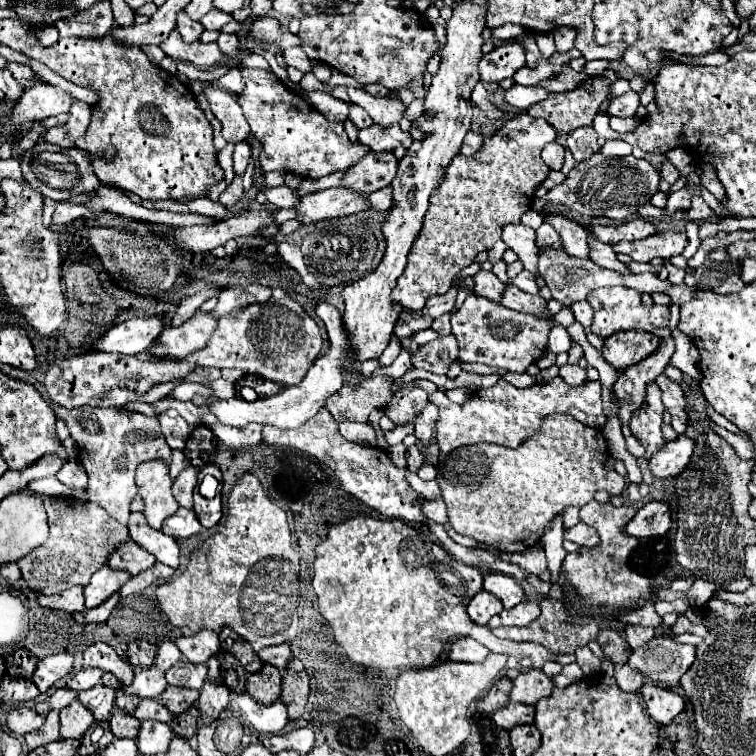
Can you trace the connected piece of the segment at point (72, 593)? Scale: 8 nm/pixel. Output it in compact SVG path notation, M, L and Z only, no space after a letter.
M71 587L59 595L39 595L37 603L41 607L49 607L49 609L63 609L67 613L75 613L75 611L83 611L85 609L85 599L83 599L83 589L85 587Z

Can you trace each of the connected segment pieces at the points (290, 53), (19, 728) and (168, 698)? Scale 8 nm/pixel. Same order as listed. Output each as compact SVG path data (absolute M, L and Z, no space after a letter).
M289 47L289 49L285 49L285 51L283 51L283 59L285 59L287 65L297 67L297 69L303 71L303 73L309 73L309 71L311 71L311 63L309 63L307 55L305 55L303 51L299 51L299 47Z
M15 707L7 715L7 725L15 735L25 735L29 731L37 731L45 723L45 717L29 707Z
M167 685L165 693L161 695L161 701L163 701L163 705L171 713L179 715L179 713L187 711L187 707L191 707L197 701L197 697L199 697L199 691L191 691L191 689L185 689L185 687L171 687L171 685Z

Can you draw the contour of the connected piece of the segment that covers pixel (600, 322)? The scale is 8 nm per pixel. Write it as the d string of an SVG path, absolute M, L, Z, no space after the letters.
M601 287L593 291L587 297L589 305L593 307L593 325L591 331L599 337L609 337L617 331L627 331L627 329L641 329L641 331L653 331L657 327L667 327L669 325L669 307L665 305L655 305L653 309L647 309L639 301L639 293L627 289L627 287Z

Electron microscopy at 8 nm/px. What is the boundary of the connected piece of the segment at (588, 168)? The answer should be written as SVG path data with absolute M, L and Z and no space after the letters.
M595 153L591 159L577 163L565 183L547 191L545 197L533 201L535 211L543 211L547 203L567 205L583 217L609 217L615 221L625 221L637 217L637 209L651 201L651 197L659 191L661 173L655 165L645 159L635 159L633 155L625 157L605 157L603 153Z

